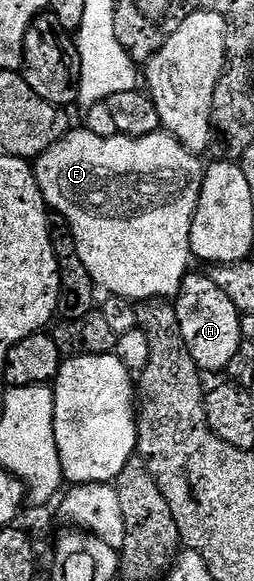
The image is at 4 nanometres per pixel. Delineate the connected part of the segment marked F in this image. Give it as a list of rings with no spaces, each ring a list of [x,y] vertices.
[[[78,127],[40,154],[32,168],[47,206],[68,223],[80,263],[88,267],[95,286],[99,290],[107,289],[105,292],[115,297],[145,303],[177,297],[180,283],[191,272],[192,219],[206,178],[202,160],[165,131],[143,137],[101,137]]]

